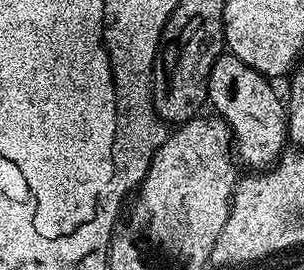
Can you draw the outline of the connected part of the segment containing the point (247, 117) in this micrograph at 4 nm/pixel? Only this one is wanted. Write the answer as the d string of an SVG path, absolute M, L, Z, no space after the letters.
M224 53L213 65L207 82L207 98L215 106L218 118L224 119L231 131L233 151L238 162L247 169L267 169L285 151L287 138L287 108L275 92L270 78L245 65L236 55Z

